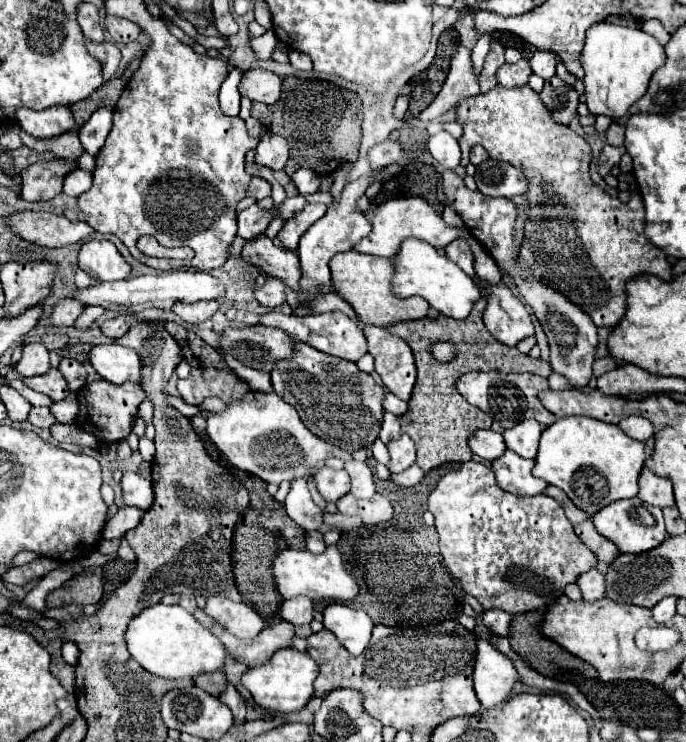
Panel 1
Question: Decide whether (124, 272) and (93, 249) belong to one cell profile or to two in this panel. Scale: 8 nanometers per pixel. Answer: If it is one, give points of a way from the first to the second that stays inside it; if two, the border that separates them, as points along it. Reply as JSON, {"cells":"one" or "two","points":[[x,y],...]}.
{"cells":"one","points":[[112,257]]}

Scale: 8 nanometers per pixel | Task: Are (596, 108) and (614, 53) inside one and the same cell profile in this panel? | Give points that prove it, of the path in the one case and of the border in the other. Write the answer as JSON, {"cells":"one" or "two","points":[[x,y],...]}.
{"cells":"one","points":[[593,83],[613,62]]}

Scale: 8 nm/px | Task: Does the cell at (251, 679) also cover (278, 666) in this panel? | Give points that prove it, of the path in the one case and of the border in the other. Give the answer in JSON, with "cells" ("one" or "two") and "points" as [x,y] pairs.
{"cells":"one","points":[[266,673]]}

